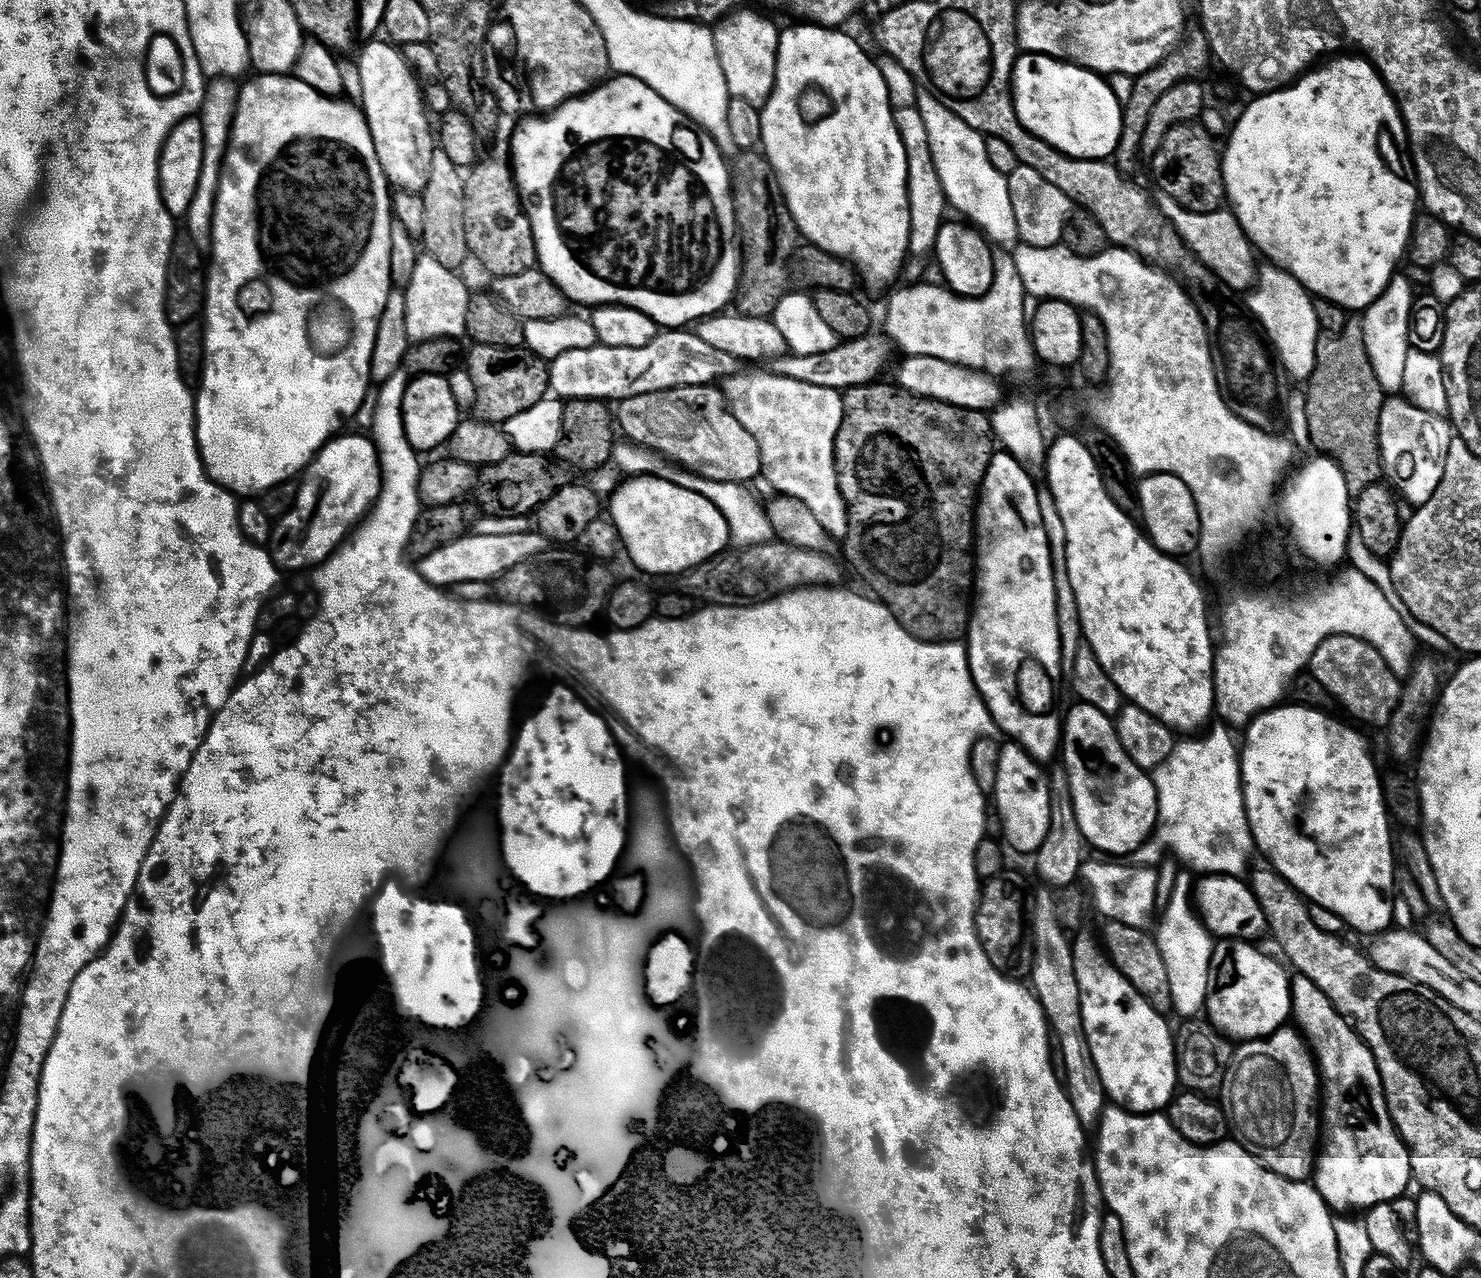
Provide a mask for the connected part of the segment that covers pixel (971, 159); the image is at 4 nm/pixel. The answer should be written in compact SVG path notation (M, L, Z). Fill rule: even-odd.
M946 122L946 128L942 128L942 138L934 142L942 144L940 148L944 150L946 164L936 167L938 176L944 186L944 195L947 196L949 205L957 208L964 217L967 218L975 227L979 228L993 245L996 245L1000 238L1012 236L1014 232L1020 232L1018 218L1012 205L1012 196L1006 196L1008 182L1002 182L1004 172L994 172L986 164L986 153L990 148L976 148L986 139L985 133L979 127L970 130L970 122L967 126L956 124L956 122ZM964 146L974 146L974 148L964 148Z

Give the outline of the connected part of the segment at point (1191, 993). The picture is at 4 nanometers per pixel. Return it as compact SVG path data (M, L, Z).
M1176 904L1168 912L1164 925L1157 927L1155 937L1162 950L1164 961L1167 963L1169 979L1169 997L1172 996L1173 1004L1177 1012L1189 1020L1201 1015L1206 1004L1206 998L1210 996L1214 984L1214 963L1216 944L1213 937L1200 938L1200 930L1203 921L1198 915L1197 909L1188 904Z

